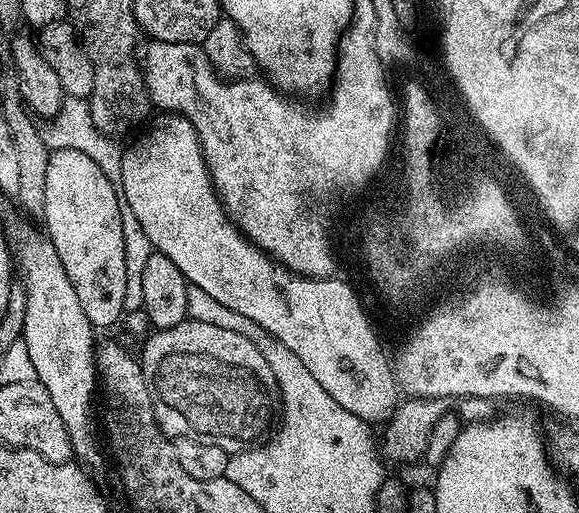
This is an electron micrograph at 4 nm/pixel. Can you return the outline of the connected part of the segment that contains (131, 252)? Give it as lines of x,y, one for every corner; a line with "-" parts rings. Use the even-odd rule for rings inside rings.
66,96
64,103
61,105
60,111
50,122
51,127
42,126
40,133
43,143
52,151
55,149
69,149
82,151
89,159
98,164
99,169
107,176
107,179
113,185
116,193
116,199
119,203
120,221
123,223
123,249
124,263
127,270
127,289
123,291
123,307
125,313
137,311
143,308
143,270
150,259
150,255
154,253
153,244
147,238
146,231
139,224
139,219
135,218
135,213
127,204
126,196
122,187
122,155
124,150
122,146
118,146
112,136
101,133
94,125
94,120
90,117
90,109
88,102
84,98

